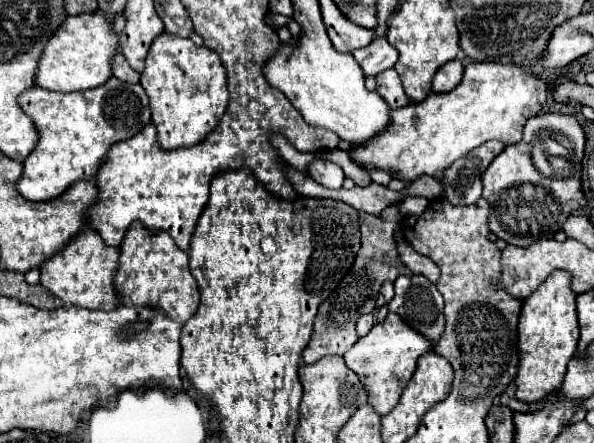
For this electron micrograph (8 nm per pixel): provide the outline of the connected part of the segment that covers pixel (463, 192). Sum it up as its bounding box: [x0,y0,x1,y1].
[442,140,504,204]

